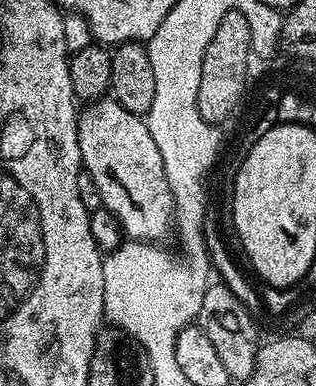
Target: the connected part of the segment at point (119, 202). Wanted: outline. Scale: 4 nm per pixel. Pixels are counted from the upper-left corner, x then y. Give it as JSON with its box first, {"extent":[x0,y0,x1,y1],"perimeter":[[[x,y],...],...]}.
{"extent":[78,96,174,243],"perimeter":[[[103,96],[87,105],[78,116],[78,143],[85,173],[96,180],[100,188],[102,205],[118,217],[123,231],[131,239],[140,242],[157,243],[166,233],[171,233],[174,222],[174,197],[168,188],[168,176],[164,172],[164,160],[160,160],[160,148],[152,140],[145,121],[139,115],[128,112],[113,97]]]}

